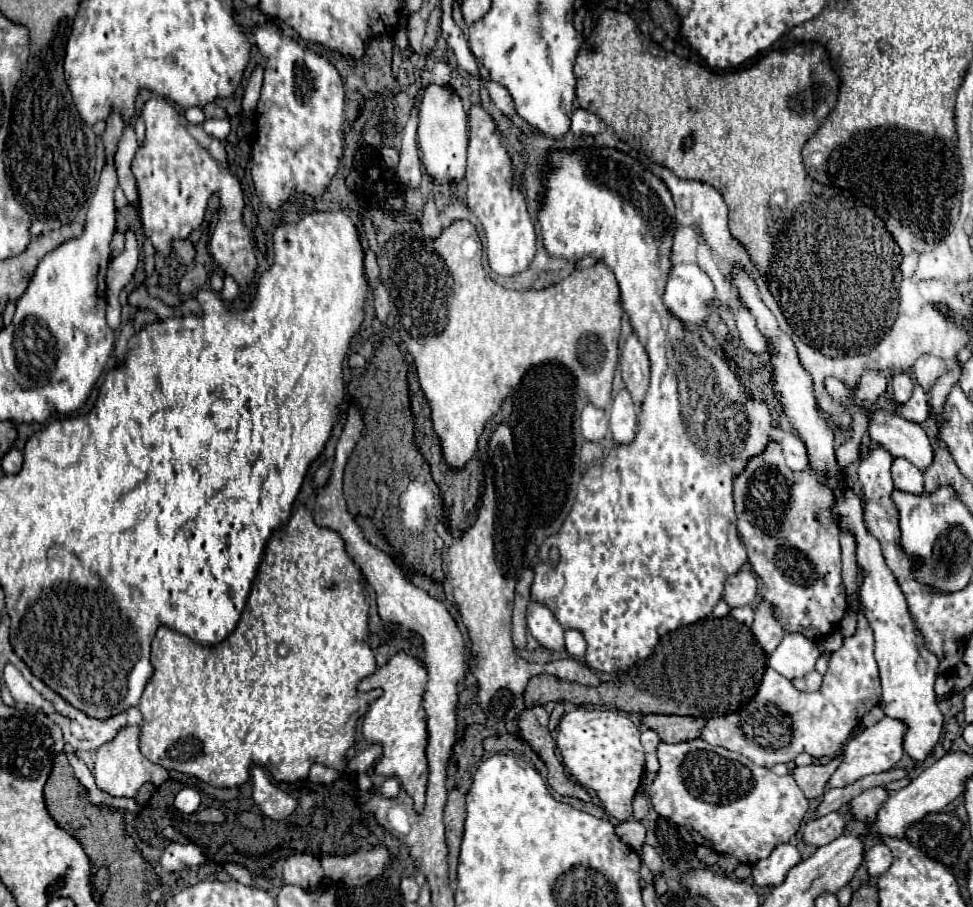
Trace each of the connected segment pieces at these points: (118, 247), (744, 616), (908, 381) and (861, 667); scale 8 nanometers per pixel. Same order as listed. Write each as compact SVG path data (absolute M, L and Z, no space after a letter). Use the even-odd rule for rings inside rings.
M117 230L111 240L111 256L119 256L123 252L123 248L125 248L125 232Z
M753 606L735 608L735 610L731 610L731 616L733 616L737 622L743 622L743 624L751 626L751 624L753 624Z
M895 374L893 378L891 378L891 388L893 388L893 398L897 400L897 402L907 402L909 398L911 398L911 392L913 392L913 386L915 386L915 382L913 382L913 378L909 376L909 374Z
M861 606L857 618L857 634L847 638L843 646L831 654L829 668L819 690L809 694L795 690L787 678L767 668L755 698L735 714L711 718L703 728L701 738L713 746L739 752L763 768L793 762L795 756L803 752L815 758L839 756L857 722L861 722L861 718L881 698L879 669L873 658L873 632Z

